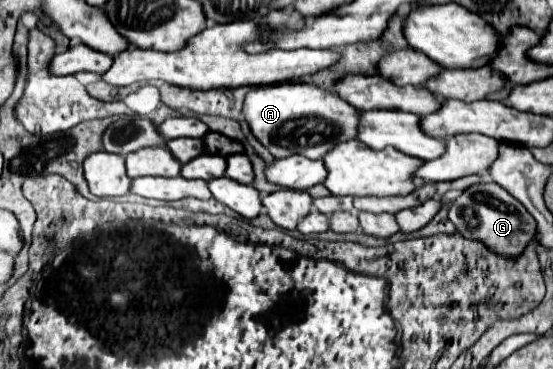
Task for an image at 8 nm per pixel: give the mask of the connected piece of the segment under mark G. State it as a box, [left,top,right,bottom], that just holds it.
[449,184,537,260]

